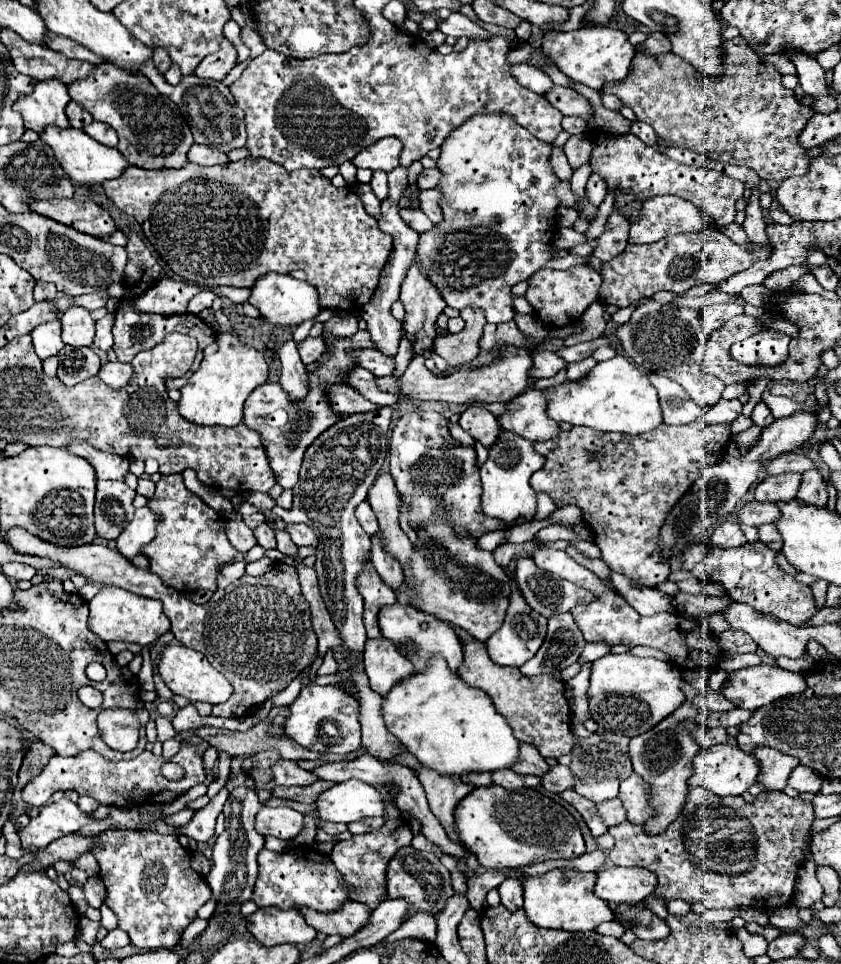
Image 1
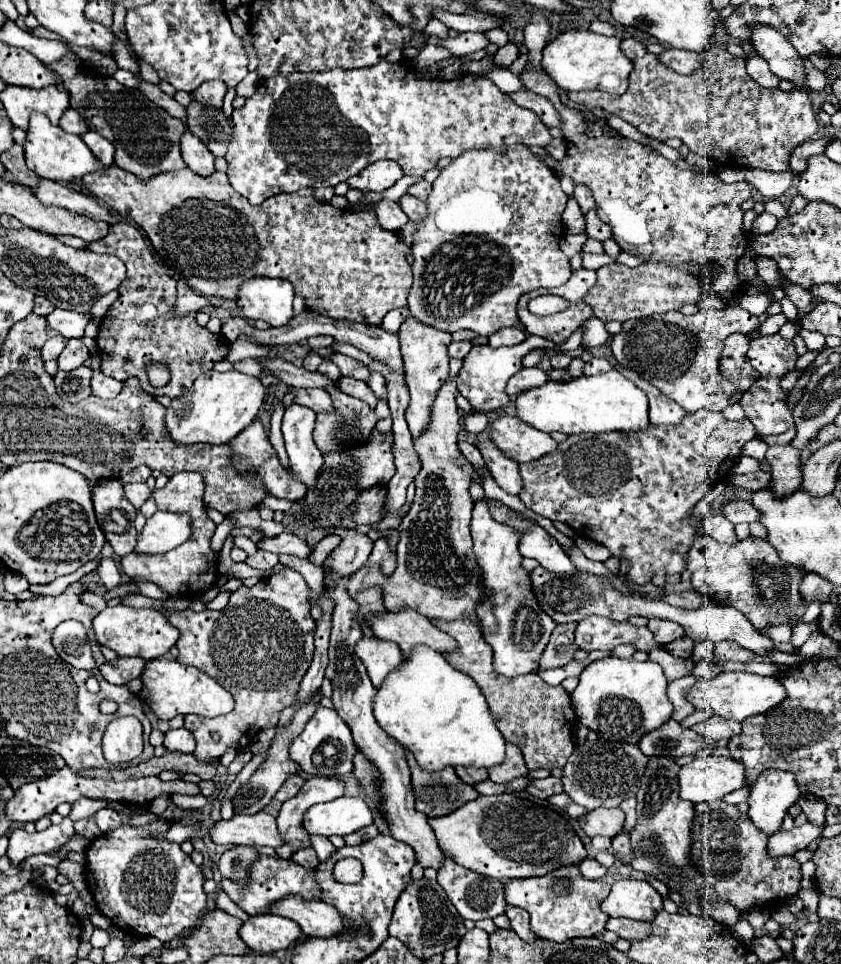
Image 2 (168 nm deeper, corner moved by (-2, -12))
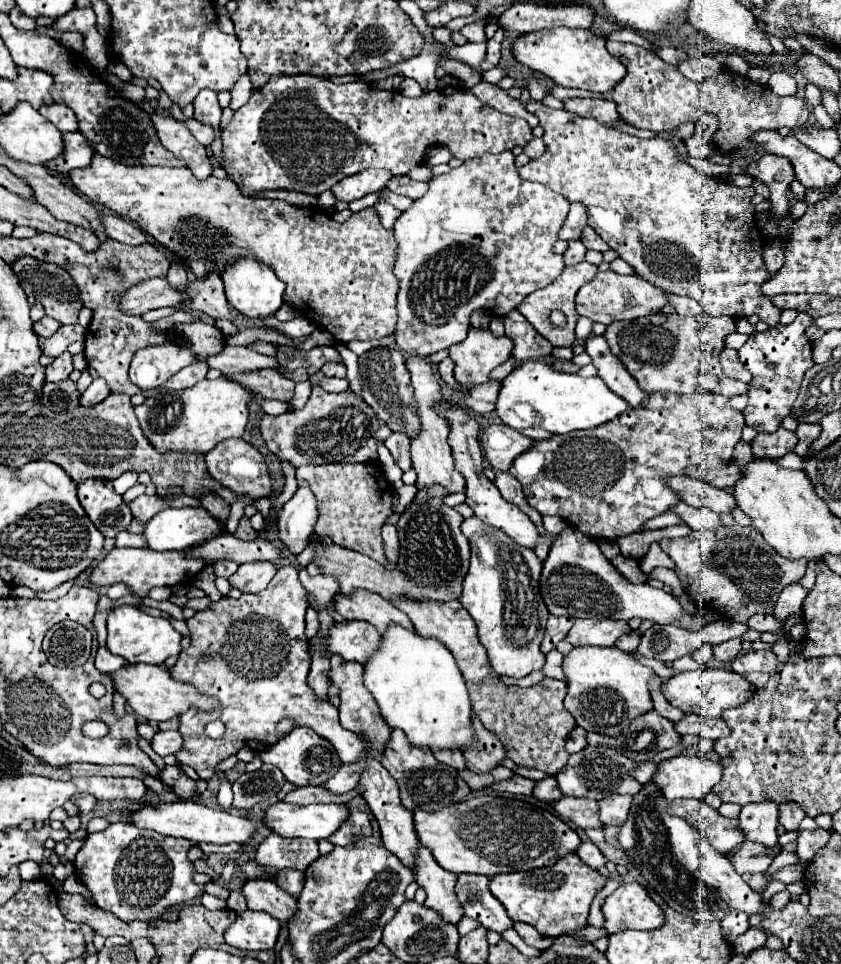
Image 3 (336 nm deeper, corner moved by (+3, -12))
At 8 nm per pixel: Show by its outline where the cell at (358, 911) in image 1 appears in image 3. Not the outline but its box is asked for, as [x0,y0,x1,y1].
[242,880,298,922]

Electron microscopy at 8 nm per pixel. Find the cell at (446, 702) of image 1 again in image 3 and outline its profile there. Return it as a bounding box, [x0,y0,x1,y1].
[364,624,476,750]

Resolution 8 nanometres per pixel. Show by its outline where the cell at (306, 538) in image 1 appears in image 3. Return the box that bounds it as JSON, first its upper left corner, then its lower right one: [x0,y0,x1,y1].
[188,532,282,564]

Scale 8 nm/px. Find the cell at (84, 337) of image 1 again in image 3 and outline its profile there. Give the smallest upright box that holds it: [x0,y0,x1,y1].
[46,352,74,382]

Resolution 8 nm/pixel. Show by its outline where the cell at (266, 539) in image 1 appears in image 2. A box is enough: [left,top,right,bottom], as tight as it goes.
[245,550,279,570]

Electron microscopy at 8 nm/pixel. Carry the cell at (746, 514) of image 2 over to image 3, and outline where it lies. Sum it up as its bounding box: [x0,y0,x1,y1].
[670,478,736,514]

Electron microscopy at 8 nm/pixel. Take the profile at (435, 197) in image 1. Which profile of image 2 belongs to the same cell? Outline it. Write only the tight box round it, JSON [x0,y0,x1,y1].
[397,194,427,222]

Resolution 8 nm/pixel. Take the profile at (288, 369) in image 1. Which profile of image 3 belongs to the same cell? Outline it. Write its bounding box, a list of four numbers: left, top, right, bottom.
[278,484,316,554]

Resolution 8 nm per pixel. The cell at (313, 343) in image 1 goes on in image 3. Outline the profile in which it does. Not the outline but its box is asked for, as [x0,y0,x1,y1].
[322,362,346,378]

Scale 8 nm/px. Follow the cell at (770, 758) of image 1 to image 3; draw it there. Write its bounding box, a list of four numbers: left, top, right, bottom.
[738,800,778,846]

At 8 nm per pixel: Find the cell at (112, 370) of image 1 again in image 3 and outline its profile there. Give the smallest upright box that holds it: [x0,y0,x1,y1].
[80,378,110,406]

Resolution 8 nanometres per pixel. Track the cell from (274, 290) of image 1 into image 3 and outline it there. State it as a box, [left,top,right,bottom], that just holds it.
[222,258,286,318]

